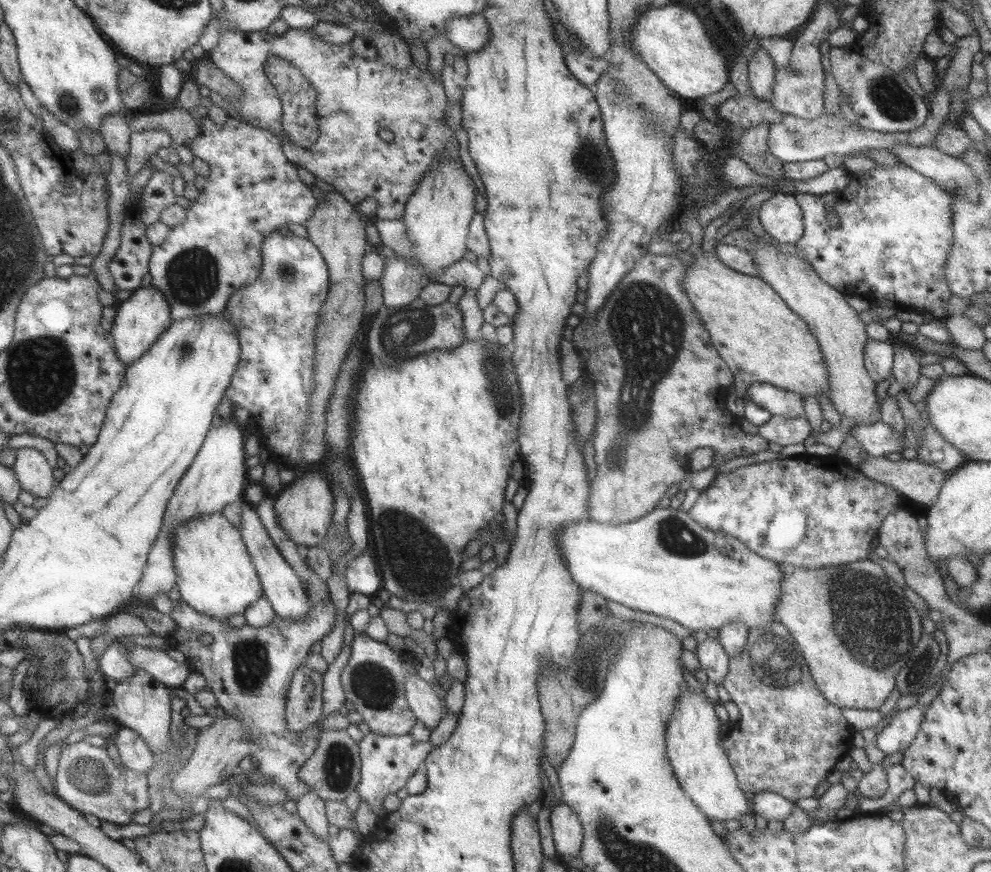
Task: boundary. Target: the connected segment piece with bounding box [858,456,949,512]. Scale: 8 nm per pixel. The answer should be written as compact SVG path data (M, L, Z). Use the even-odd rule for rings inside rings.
M882 456L868 458L868 462L864 462L862 466L858 467L858 470L868 476L870 480L876 480L880 484L892 486L894 490L898 490L900 494L907 497L910 502L915 502L922 506L925 512L929 511L938 502L940 490L942 490L944 482L949 476L948 473L942 473L938 468L930 464L920 463L915 459L903 459L894 462L894 460L888 460L888 458Z

